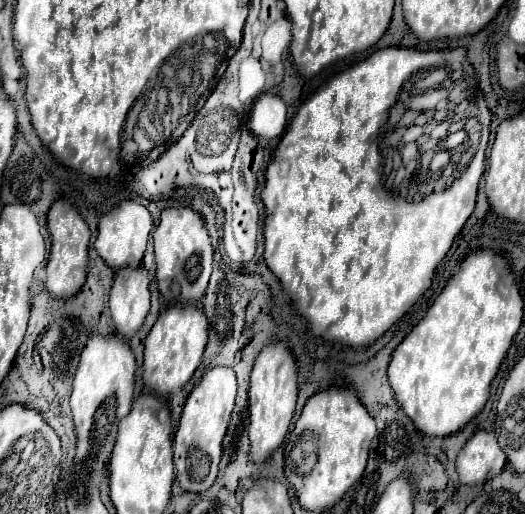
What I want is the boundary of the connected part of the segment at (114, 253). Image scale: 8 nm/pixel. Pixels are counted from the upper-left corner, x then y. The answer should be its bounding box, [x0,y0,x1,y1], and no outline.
[94,200,154,270]

